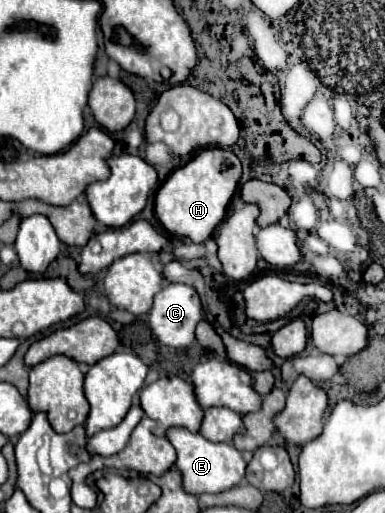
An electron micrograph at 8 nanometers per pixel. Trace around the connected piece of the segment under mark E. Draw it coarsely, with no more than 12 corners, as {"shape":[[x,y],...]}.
{"shape":[[167,429],[191,495],[221,493],[245,477],[231,443]]}

